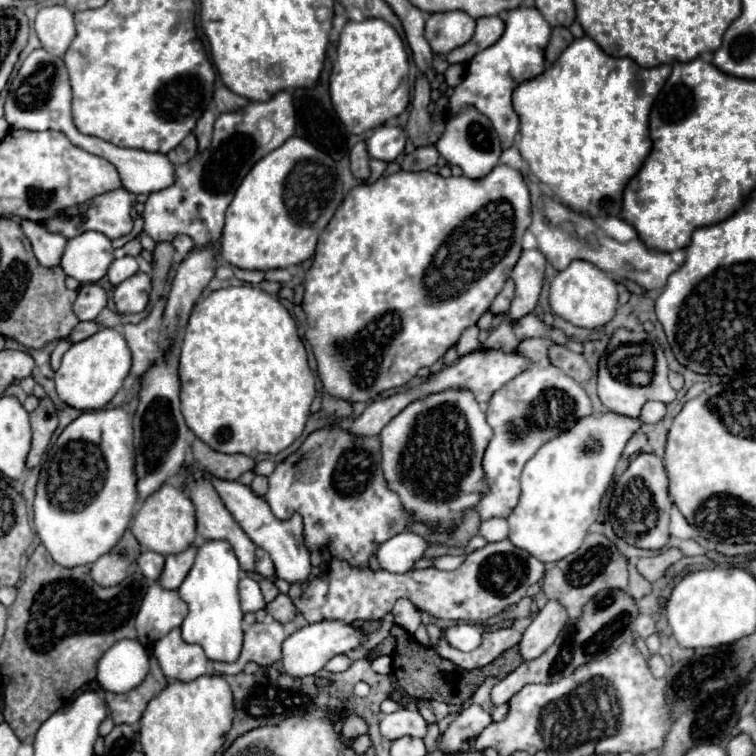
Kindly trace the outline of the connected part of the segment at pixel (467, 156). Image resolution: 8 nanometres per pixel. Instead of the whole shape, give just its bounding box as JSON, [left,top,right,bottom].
[436,106,502,178]

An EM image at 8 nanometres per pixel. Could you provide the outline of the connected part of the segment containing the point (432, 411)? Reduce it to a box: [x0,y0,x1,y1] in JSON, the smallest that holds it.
[380,388,492,534]

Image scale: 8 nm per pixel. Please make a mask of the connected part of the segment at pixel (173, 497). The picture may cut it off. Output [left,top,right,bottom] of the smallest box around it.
[130,484,196,556]

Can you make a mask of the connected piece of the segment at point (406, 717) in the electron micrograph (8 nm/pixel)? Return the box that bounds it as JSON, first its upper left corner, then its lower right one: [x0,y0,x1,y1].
[380,708,428,740]

